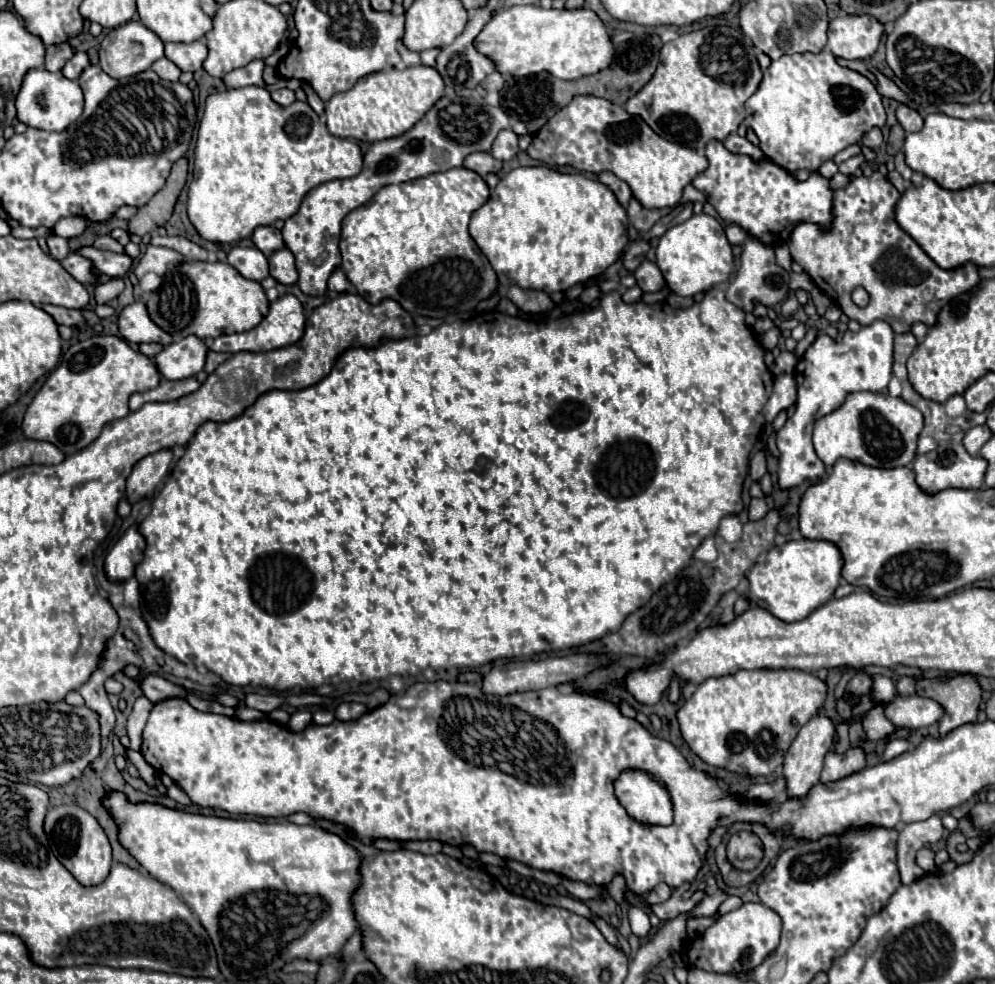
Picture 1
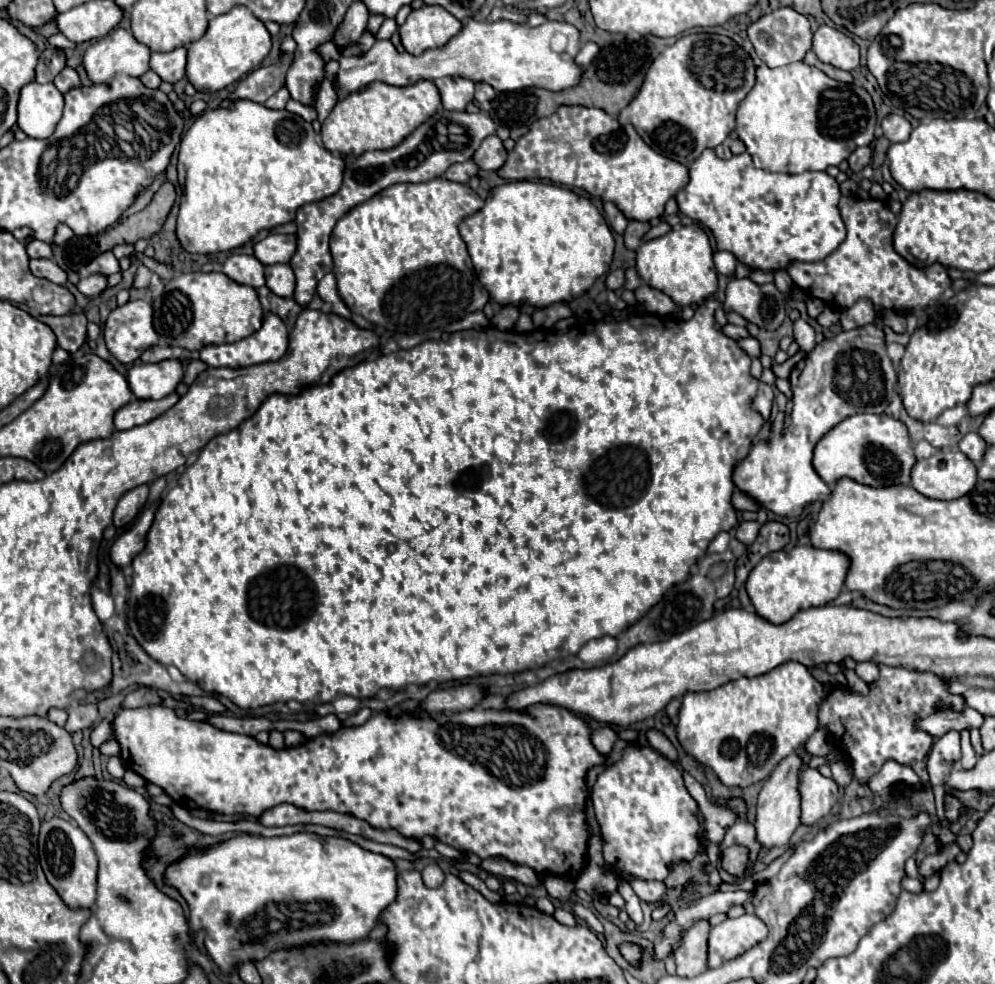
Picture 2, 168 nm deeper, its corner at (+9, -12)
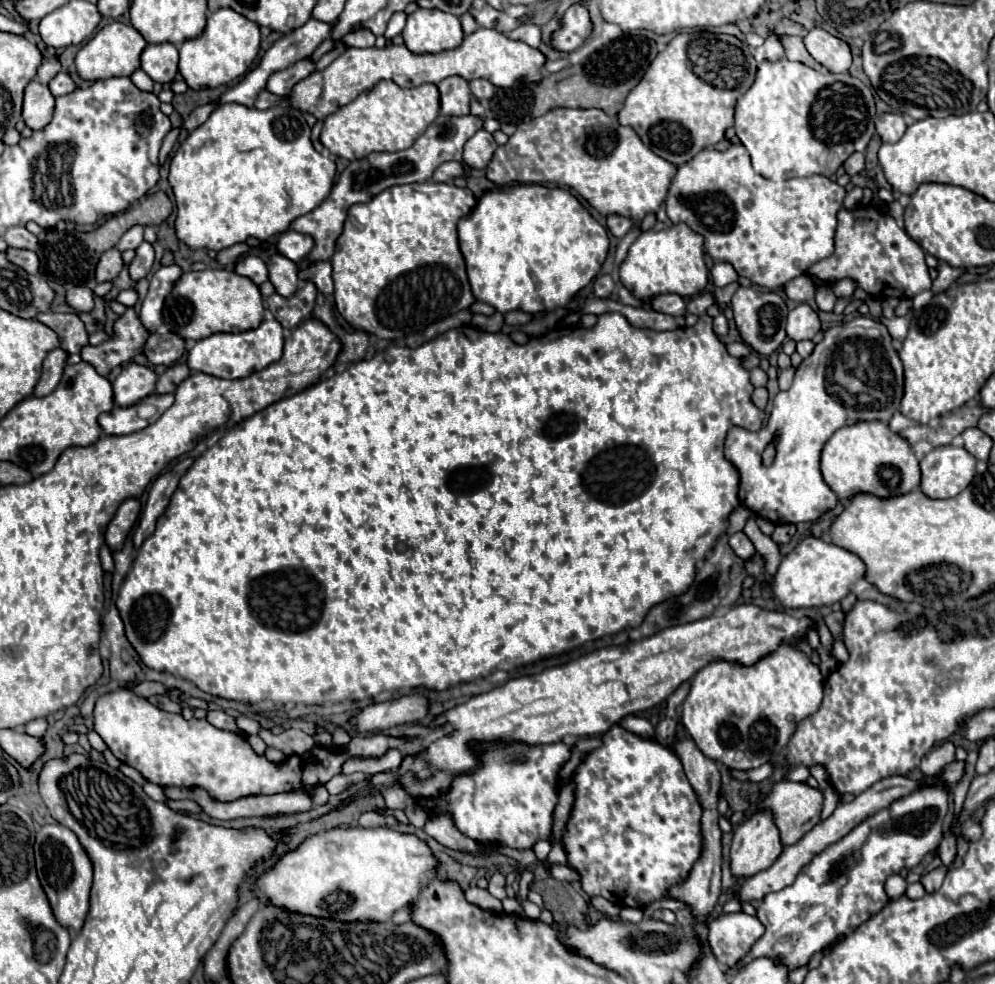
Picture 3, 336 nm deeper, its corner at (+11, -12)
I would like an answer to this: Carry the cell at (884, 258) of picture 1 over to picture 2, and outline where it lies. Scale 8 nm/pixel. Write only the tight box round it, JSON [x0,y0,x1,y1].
[788,197,950,313]

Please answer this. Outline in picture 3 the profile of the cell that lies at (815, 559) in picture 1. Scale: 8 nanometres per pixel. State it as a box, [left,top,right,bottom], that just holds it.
[762,537,864,609]

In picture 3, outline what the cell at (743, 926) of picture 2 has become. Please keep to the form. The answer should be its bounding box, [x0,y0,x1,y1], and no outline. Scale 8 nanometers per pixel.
[708,913,764,967]

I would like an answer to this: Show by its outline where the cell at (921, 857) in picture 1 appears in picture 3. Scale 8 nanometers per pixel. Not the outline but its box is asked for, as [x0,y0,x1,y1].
[920,865,948,893]

